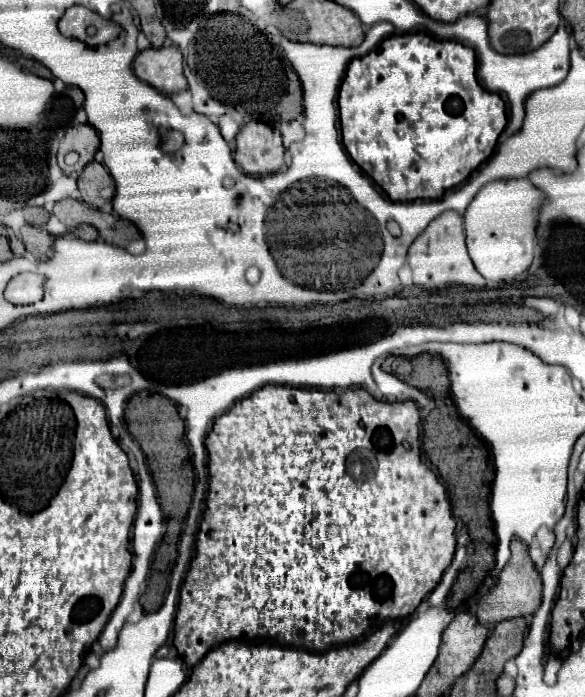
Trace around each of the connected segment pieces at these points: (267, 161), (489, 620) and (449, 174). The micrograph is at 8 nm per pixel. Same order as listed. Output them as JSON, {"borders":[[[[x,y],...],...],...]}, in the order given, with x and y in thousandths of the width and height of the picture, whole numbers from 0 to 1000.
{"borders":[[[[424,175],[407,189],[407,235],[421,250],[465,250],[485,241],[479,189],[451,175]]],[[[879,775],[875,778],[875,801],[868,803],[862,818],[855,821],[851,838],[817,864],[814,887],[821,895],[841,901],[862,890],[879,890],[879,887],[913,881],[923,869],[923,849],[926,849],[926,832],[903,798],[903,786],[889,775]]],[[[725,46],[674,49],[643,75],[605,83],[581,123],[585,204],[598,227],[632,253],[667,287],[745,287],[793,261],[838,227],[855,189],[865,184],[862,143],[834,132],[814,112],[814,77],[779,57],[745,57]]]]}

